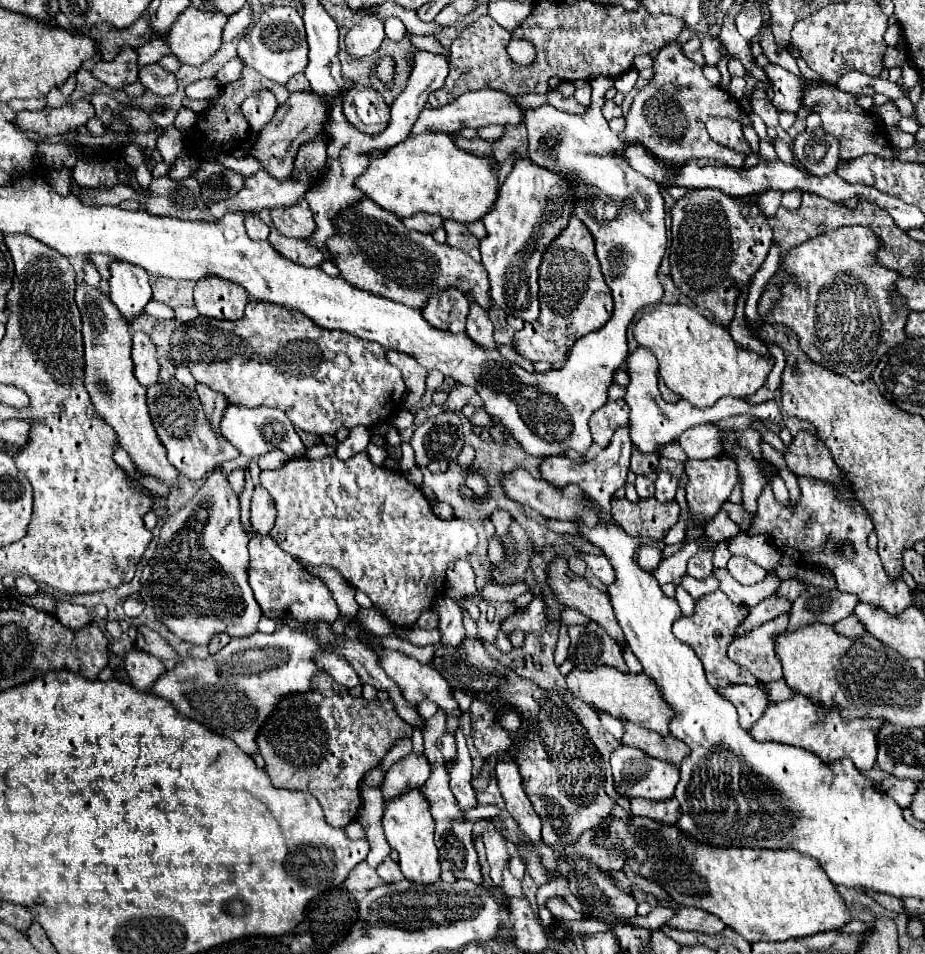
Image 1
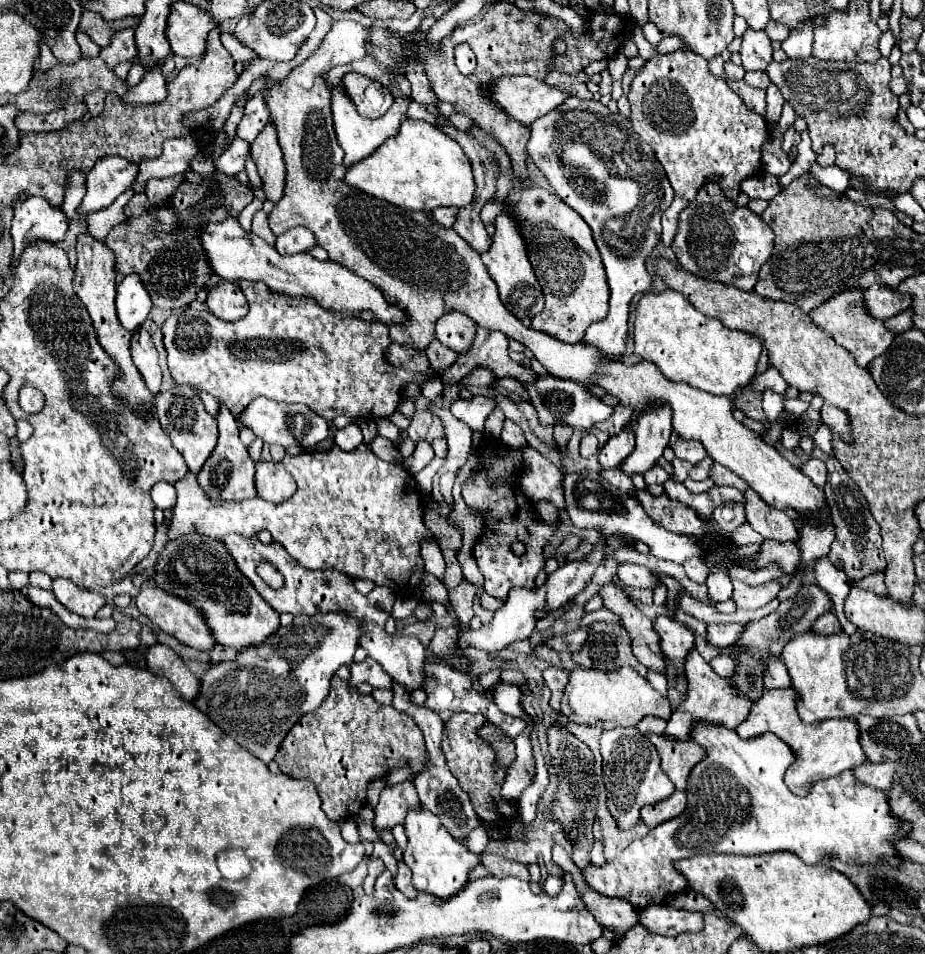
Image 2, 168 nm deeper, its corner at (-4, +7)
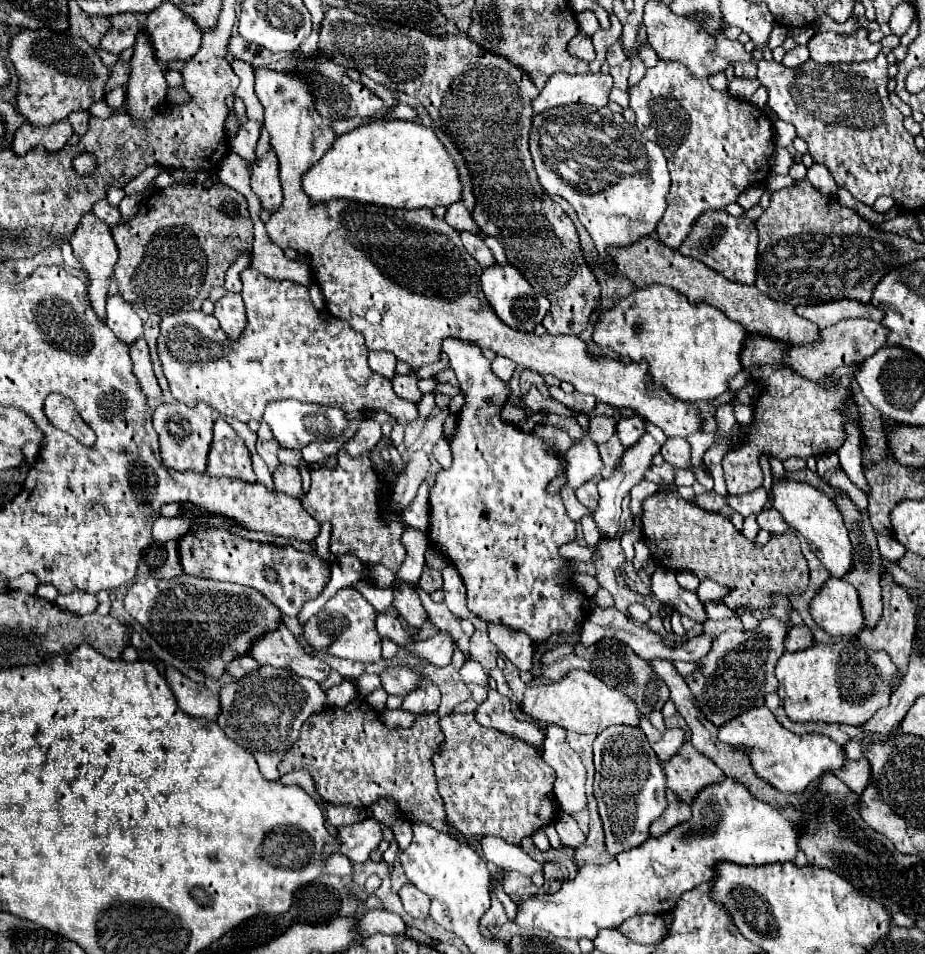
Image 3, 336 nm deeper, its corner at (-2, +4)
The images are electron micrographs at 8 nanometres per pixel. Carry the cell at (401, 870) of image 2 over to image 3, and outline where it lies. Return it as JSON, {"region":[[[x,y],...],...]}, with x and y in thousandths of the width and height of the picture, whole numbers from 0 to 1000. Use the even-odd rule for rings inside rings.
{"region":[[[438,927],[434,933],[431,933],[431,941],[438,950],[438,954],[446,960],[446,962],[464,962],[464,950],[466,950],[466,943],[453,935],[446,927]]]}

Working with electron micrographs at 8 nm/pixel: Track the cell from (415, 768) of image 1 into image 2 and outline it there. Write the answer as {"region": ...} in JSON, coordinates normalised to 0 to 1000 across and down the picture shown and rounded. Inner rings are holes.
{"region":[[[436,819],[427,823],[418,823],[412,829],[412,838],[405,846],[405,865],[410,869],[423,869],[429,863],[436,863],[440,848],[453,844],[453,835],[446,819]]]}

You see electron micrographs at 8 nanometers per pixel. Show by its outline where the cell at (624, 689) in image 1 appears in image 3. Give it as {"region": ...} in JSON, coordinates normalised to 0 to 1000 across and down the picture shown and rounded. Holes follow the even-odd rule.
{"region":[[[619,702],[609,713],[587,719],[572,719],[563,734],[563,746],[574,751],[574,755],[583,763],[591,763],[594,759],[602,759],[611,765],[619,765],[624,769],[648,769],[650,765],[663,759],[680,759],[689,761],[691,746],[676,727],[667,725],[665,721],[654,719],[645,713],[639,704]]]}

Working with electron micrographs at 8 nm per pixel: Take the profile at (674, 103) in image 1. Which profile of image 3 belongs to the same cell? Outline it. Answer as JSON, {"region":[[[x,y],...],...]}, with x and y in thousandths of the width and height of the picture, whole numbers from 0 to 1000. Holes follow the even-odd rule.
{"region":[[[717,65],[699,71],[695,84],[680,94],[680,109],[689,122],[689,136],[699,147],[715,153],[725,180],[725,199],[721,203],[721,220],[708,243],[723,260],[734,260],[747,243],[749,233],[764,220],[782,220],[812,193],[825,193],[831,184],[831,166],[838,157],[836,130],[829,121],[812,107],[792,103],[788,96],[777,96],[764,84],[745,80],[745,73],[732,65]]]}

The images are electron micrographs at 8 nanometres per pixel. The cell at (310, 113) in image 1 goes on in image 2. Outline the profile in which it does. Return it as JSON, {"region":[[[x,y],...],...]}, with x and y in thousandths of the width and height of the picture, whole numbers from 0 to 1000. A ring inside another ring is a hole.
{"region":[[[291,127],[286,135],[271,150],[271,167],[284,188],[284,200],[291,211],[302,211],[308,198],[308,169],[299,148],[299,135]]]}

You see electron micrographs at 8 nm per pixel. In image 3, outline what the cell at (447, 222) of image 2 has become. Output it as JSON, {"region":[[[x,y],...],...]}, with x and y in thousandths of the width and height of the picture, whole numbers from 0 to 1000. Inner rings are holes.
{"region":[[[492,212],[483,218],[483,224],[481,224],[481,231],[494,239],[496,243],[501,241],[507,241],[507,243],[516,243],[516,235],[511,235],[511,229],[509,229],[509,222],[501,216],[501,212]]]}

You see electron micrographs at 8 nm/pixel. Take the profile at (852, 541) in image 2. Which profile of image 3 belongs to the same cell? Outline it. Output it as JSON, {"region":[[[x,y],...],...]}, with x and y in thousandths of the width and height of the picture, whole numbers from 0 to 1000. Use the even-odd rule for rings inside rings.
{"region":[[[909,520],[905,524],[905,530],[909,535],[909,539],[914,541],[914,549],[918,549],[918,564],[922,566],[922,574],[924,574],[924,583],[926,583],[926,595],[922,595],[922,600],[918,600],[918,604],[911,604],[911,608],[916,608],[918,612],[922,612],[929,621],[929,633],[933,639],[933,658],[931,660],[944,660],[952,648],[952,639],[955,639],[955,631],[952,631],[952,581],[948,574],[948,564],[946,564],[946,556],[939,549],[939,543],[935,539],[931,539],[926,535],[926,530],[920,526],[918,520]]]}

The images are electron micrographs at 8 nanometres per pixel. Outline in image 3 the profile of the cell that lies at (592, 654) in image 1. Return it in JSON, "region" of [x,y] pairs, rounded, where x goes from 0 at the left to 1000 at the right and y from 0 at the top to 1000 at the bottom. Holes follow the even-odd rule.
{"region":[[[650,671],[650,673],[645,673],[645,675],[637,677],[637,679],[628,679],[628,675],[624,675],[622,686],[637,692],[639,704],[648,713],[652,713],[661,721],[674,725],[676,730],[680,730],[689,738],[689,744],[693,746],[693,751],[699,751],[704,744],[715,744],[719,740],[719,736],[723,734],[723,721],[706,704],[702,694],[693,692],[680,677],[676,677],[676,675],[667,673],[667,671]]]}

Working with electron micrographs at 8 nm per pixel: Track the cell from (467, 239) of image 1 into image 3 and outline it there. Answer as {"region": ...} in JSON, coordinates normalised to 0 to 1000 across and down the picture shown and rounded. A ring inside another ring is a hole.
{"region":[[[498,243],[498,252],[503,256],[503,260],[507,262],[507,266],[520,277],[520,281],[529,281],[535,277],[535,270],[531,266],[531,262],[524,258],[524,254],[520,249],[516,249],[509,243]]]}

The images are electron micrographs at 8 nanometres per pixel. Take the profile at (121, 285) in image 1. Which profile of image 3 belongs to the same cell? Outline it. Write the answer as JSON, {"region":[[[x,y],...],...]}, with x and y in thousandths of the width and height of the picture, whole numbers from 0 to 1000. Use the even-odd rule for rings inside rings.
{"region":[[[131,308],[118,310],[118,314],[116,314],[116,331],[114,333],[116,333],[114,340],[135,361],[144,361],[146,356],[150,356],[155,352],[152,333],[142,325],[142,319],[135,317],[131,312]]]}

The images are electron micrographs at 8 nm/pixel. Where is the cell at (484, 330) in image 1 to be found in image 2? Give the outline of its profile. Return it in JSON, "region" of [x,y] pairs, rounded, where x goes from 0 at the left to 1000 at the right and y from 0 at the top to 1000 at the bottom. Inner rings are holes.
{"region":[[[258,299],[269,316],[269,328],[261,336],[245,339],[237,336],[226,326],[213,326],[213,324],[194,324],[187,326],[185,332],[176,341],[176,360],[181,366],[181,381],[185,395],[196,401],[204,404],[209,408],[219,408],[241,420],[250,433],[256,437],[276,416],[284,414],[295,420],[306,422],[328,422],[343,435],[347,435],[351,441],[360,441],[364,435],[377,435],[377,437],[421,437],[434,418],[434,410],[442,401],[459,401],[468,395],[468,391],[475,391],[479,401],[496,401],[498,395],[507,393],[514,387],[529,387],[537,395],[557,395],[574,399],[578,391],[574,387],[563,385],[557,381],[550,370],[550,355],[539,347],[529,347],[522,343],[516,343],[514,355],[507,362],[505,368],[501,368],[494,374],[494,381],[481,389],[462,389],[462,393],[444,391],[438,387],[427,387],[418,376],[416,370],[423,362],[421,345],[414,339],[397,339],[386,332],[358,332],[351,324],[345,324],[341,316],[323,316],[323,311],[293,311],[284,299]]]}

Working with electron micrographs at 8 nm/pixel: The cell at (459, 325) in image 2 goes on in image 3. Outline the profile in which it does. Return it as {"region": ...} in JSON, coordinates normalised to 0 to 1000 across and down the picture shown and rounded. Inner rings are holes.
{"region":[[[481,356],[479,369],[485,373],[503,421],[494,436],[490,461],[485,463],[490,488],[477,493],[464,512],[464,570],[494,595],[505,618],[505,637],[520,650],[568,662],[576,675],[587,675],[600,662],[619,665],[639,642],[641,629],[622,614],[622,597],[615,587],[604,583],[604,572],[622,566],[622,547],[613,541],[606,518],[594,518],[591,507],[604,499],[611,482],[602,468],[542,438],[552,409],[531,390],[531,379],[514,361]]]}

